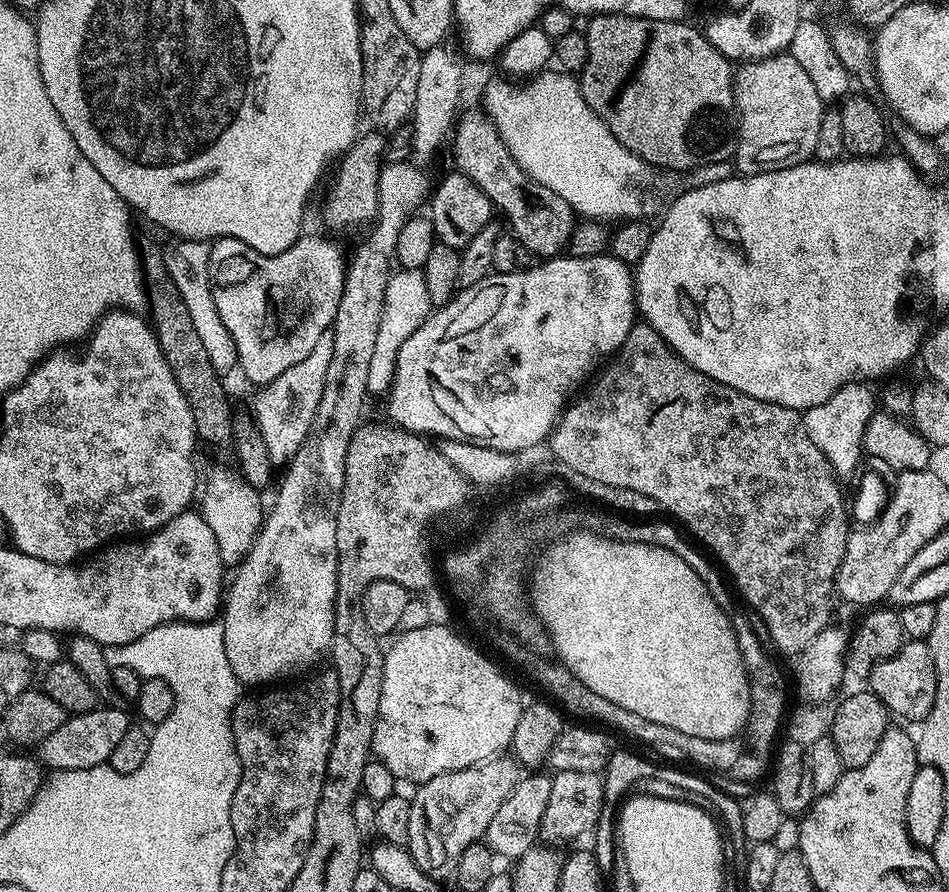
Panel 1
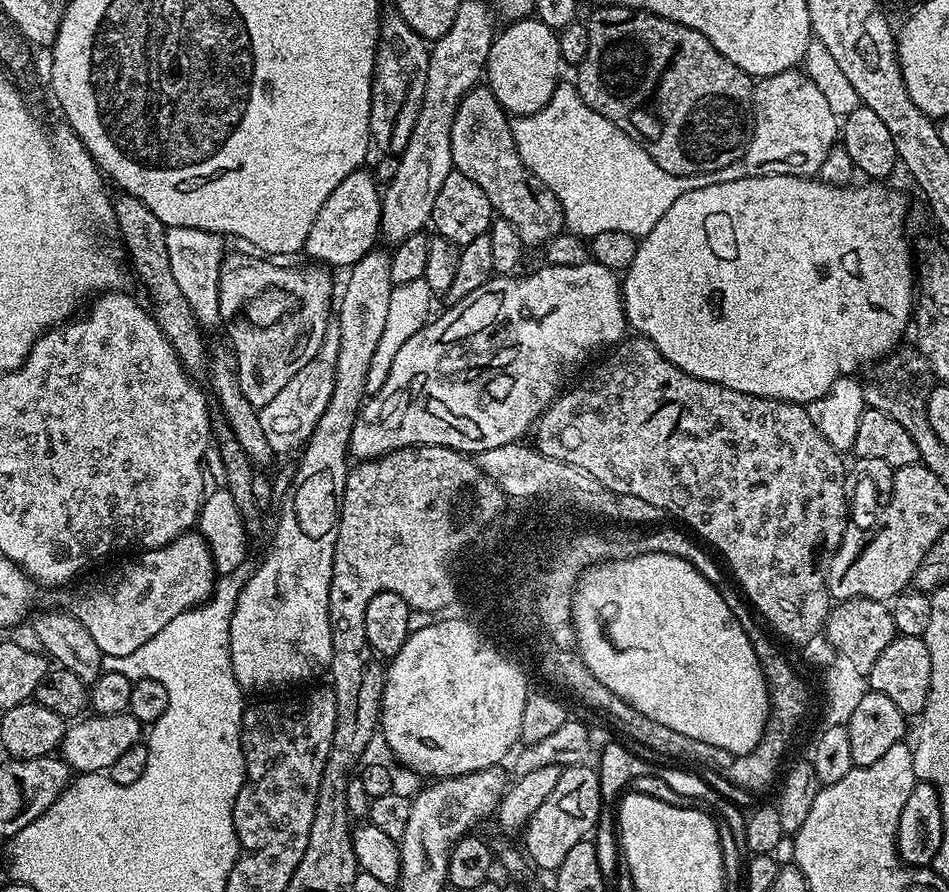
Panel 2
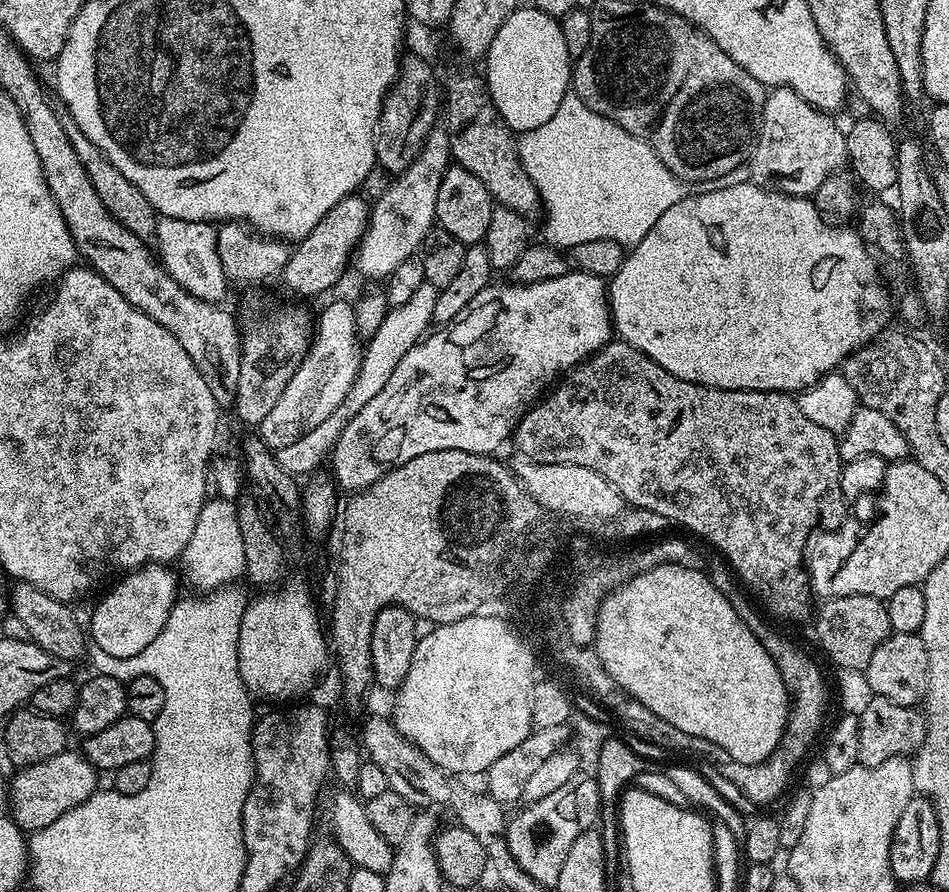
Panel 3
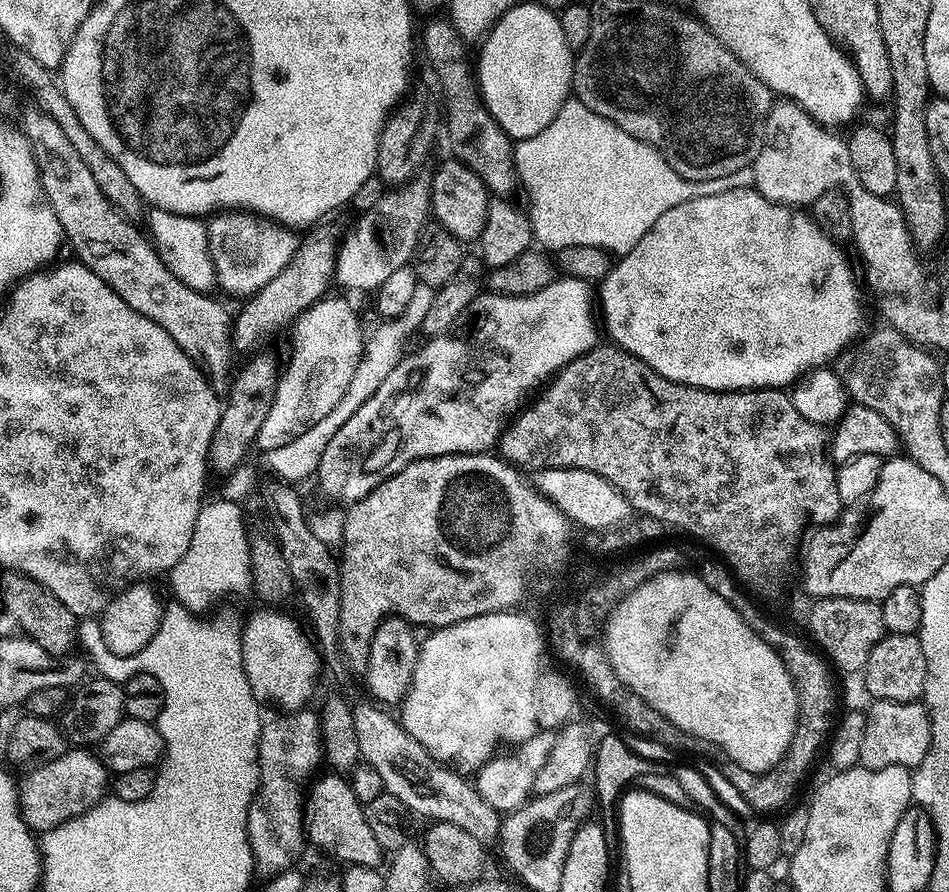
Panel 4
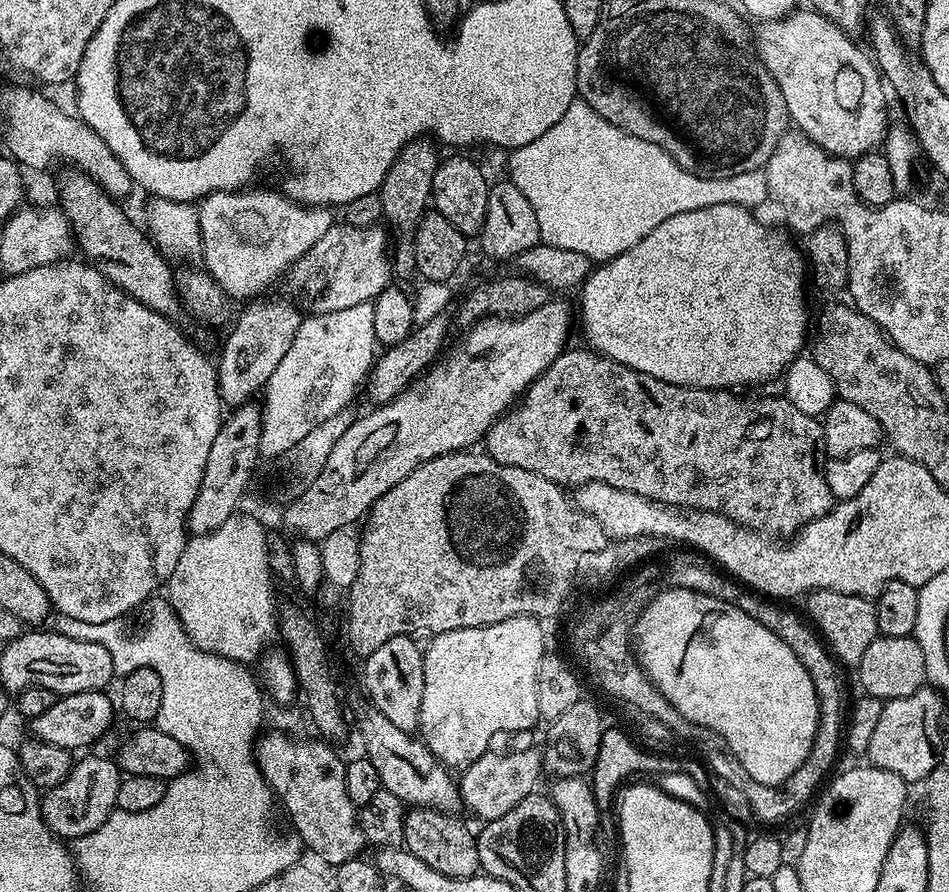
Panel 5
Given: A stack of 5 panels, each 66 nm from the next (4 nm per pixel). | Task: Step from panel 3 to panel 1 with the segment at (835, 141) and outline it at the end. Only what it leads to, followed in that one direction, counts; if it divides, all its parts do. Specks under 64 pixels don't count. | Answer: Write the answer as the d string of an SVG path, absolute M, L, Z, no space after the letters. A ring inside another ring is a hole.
M791 54L741 63L734 72L734 87L738 117L734 168L740 176L786 170L815 157L826 101L814 90L810 74L794 62Z

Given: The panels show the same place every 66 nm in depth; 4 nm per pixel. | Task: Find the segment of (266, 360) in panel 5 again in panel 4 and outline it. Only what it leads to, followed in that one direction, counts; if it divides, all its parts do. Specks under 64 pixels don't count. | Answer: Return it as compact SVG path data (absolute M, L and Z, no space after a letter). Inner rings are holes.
M312 232L301 239L294 258L262 290L243 301L244 309L234 316L232 325L232 347L237 353L256 352L267 340L275 338L279 332L287 333L295 325L296 319L325 295L328 283L333 283L336 274L337 241L331 240L324 232Z

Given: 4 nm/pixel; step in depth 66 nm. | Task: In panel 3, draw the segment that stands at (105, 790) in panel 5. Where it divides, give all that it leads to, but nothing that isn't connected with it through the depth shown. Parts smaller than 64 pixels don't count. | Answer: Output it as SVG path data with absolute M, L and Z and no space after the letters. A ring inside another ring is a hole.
M65 750L46 762L31 764L30 767L17 771L17 776L10 780L12 820L22 830L37 832L50 826L58 818L62 818L62 814L86 802L86 798L90 798L97 791L97 769L79 751L72 751Z

